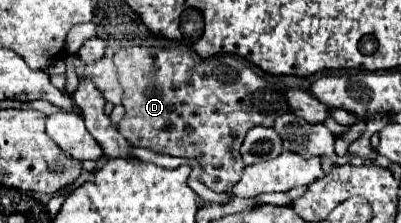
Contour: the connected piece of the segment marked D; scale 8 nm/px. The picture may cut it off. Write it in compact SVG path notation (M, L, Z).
M132 46L116 50L114 66L118 82L124 90L122 106L126 108L126 116L118 124L120 134L126 136L132 146L148 148L158 154L198 158L202 170L206 172L206 176L200 176L200 182L214 192L230 192L232 186L242 178L246 164L240 160L240 146L248 130L254 126L272 128L276 118L290 110L286 94L282 90L272 90L264 78L260 78L240 58L232 54L218 54L214 68L214 60L194 62L188 52L178 48Z

